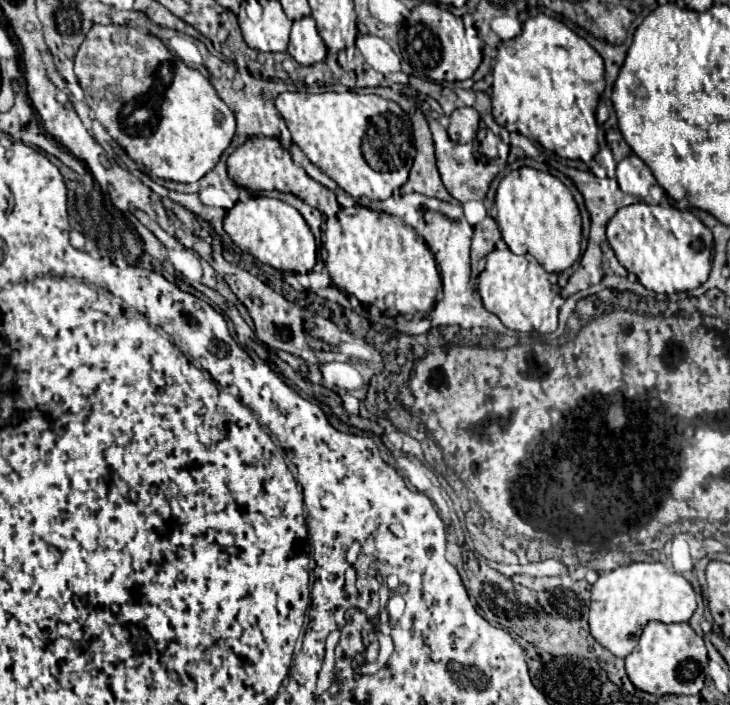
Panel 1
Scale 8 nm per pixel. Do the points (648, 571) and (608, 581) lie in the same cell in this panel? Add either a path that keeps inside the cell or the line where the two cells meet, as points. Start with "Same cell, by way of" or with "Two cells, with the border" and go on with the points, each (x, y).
Same cell, by way of (629, 581)

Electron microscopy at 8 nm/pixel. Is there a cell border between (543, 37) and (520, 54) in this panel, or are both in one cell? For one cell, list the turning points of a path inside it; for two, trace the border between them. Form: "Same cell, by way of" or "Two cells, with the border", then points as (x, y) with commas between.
Same cell, by way of (533, 49)

